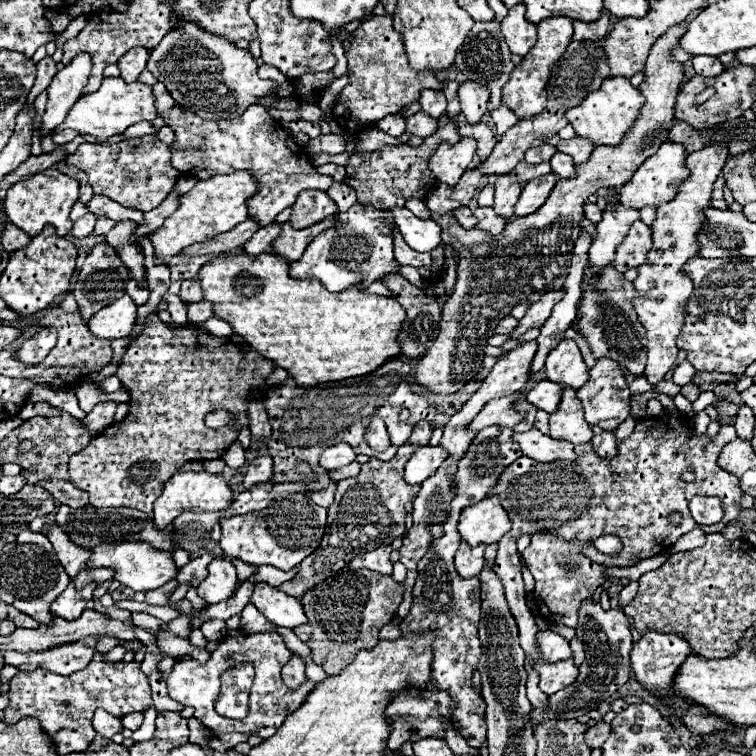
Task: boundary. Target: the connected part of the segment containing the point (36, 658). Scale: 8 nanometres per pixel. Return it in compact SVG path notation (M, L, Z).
M96 637L80 639L76 643L66 643L52 647L50 651L32 651L32 653L16 653L16 651L4 651L4 665L12 665L20 671L34 671L36 667L50 669L60 675L70 675L74 671L84 669L96 647Z

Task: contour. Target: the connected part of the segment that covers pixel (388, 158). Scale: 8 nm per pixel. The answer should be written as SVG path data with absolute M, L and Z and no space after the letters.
M446 119L446 125L440 125L437 131L424 139L424 142L417 147L410 145L398 145L398 147L382 147L372 153L358 151L354 153L346 163L346 183L356 191L360 203L372 203L378 209L392 209L392 207L404 207L408 197L420 197L434 187L436 177L428 169L428 159L434 153L439 144L446 142L454 145L460 141L456 123Z

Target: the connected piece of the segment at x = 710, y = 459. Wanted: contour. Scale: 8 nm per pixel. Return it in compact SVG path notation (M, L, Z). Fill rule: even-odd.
M668 413L652 419L640 419L634 433L618 443L618 455L614 459L598 457L592 451L590 443L586 443L576 445L578 459L572 463L540 463L522 455L500 473L500 481L496 483L496 487L492 487L492 493L488 495L500 497L502 507L512 521L512 529L498 543L494 571L504 583L506 599L518 625L520 647L526 653L524 669L528 673L528 699L534 707L544 709L548 705L548 695L540 691L540 675L536 675L534 671L536 661L540 661L540 651L536 651L538 625L526 605L522 567L516 555L516 539L524 533L534 535L548 531L568 541L580 539L582 543L590 543L590 539L596 539L600 535L616 535L622 541L622 551L618 555L598 553L598 559L594 557L594 561L608 567L630 567L646 557L668 551L678 541L678 537L692 531L694 527L700 527L698 523L694 523L688 511L688 503L694 495L718 497L722 501L722 525L702 527L704 533L718 533L740 513L740 485L732 473L724 471L716 463L722 447L728 445L732 439L736 439L736 429L732 425L724 425L716 439L710 441L708 435L696 435L690 429L690 421L686 417L674 417L672 413ZM688 467L694 467L694 483L684 483L680 479L680 473ZM672 513L682 515L682 521L678 525L672 525L668 521L668 515Z

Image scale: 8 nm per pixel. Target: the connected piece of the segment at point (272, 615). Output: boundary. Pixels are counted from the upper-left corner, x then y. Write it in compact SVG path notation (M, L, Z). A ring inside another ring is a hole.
M256 583L250 603L266 615L268 621L272 621L278 627L298 627L306 623L306 615L302 609L300 599L286 595L284 591L268 585L268 583Z

